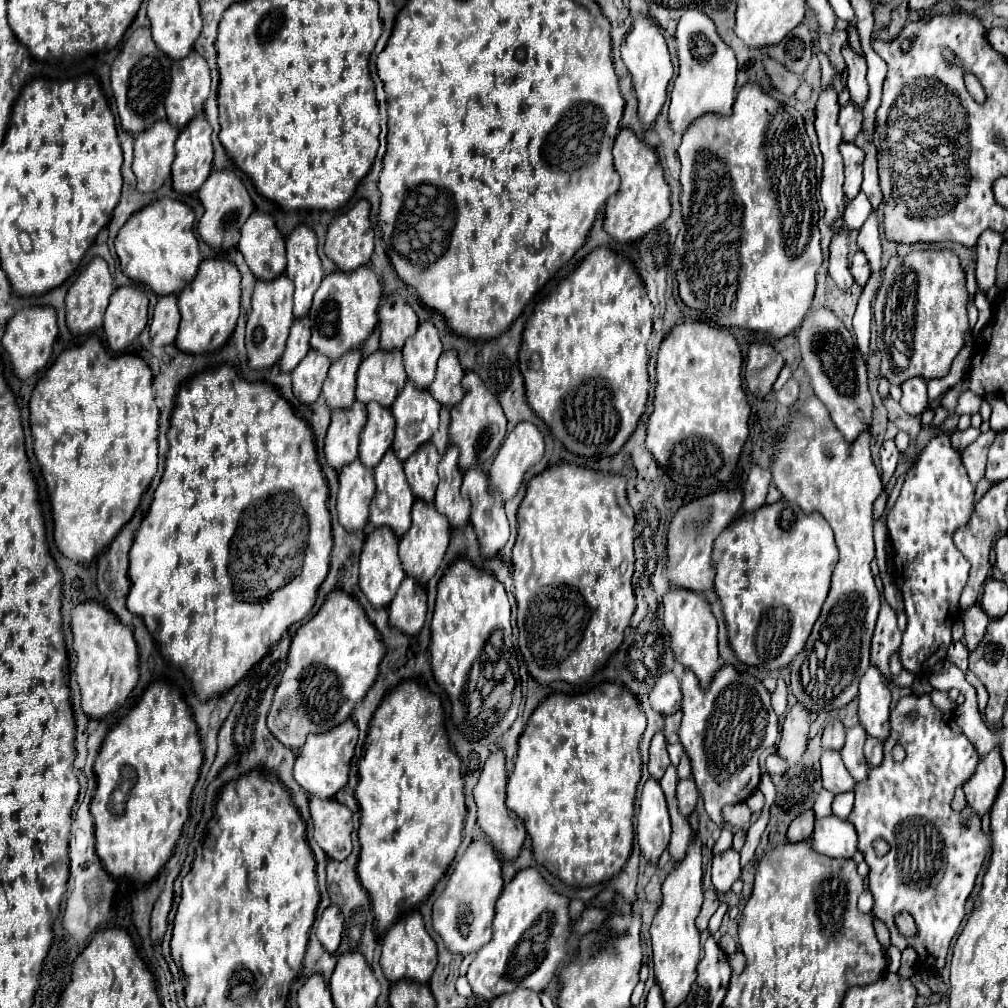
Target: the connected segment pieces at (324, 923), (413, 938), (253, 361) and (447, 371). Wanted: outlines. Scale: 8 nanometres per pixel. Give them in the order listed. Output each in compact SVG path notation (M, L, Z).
M331 904L325 908L321 922L317 926L317 938L325 946L329 954L335 954L341 942L341 932L343 932L343 916L339 906Z
M411 910L403 918L397 918L383 936L381 968L387 976L387 980L391 984L395 984L397 980L409 978L409 980L427 984L427 980L431 978L435 966L437 966L437 948L435 948L433 938L425 930L425 924L423 924L423 918L421 918L419 910Z
M287 274L277 276L271 282L269 280L255 282L255 292L251 298L251 314L247 320L247 338L245 338L251 368L269 368L281 358L289 328L295 320L291 308L293 308L293 284Z
M455 350L443 352L437 364L437 376L429 388L429 392L435 396L441 406L455 406L463 398L463 388L461 388L461 378L463 378L463 368L459 364L459 356Z

